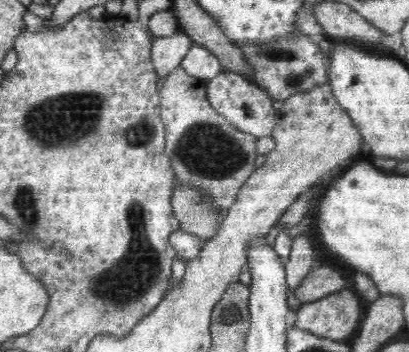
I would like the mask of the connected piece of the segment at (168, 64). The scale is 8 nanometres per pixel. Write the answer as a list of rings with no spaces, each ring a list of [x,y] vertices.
[[[180,29],[172,35],[157,37],[152,42],[150,55],[160,78],[167,78],[167,75],[180,66],[180,62],[187,56],[193,39]]]

